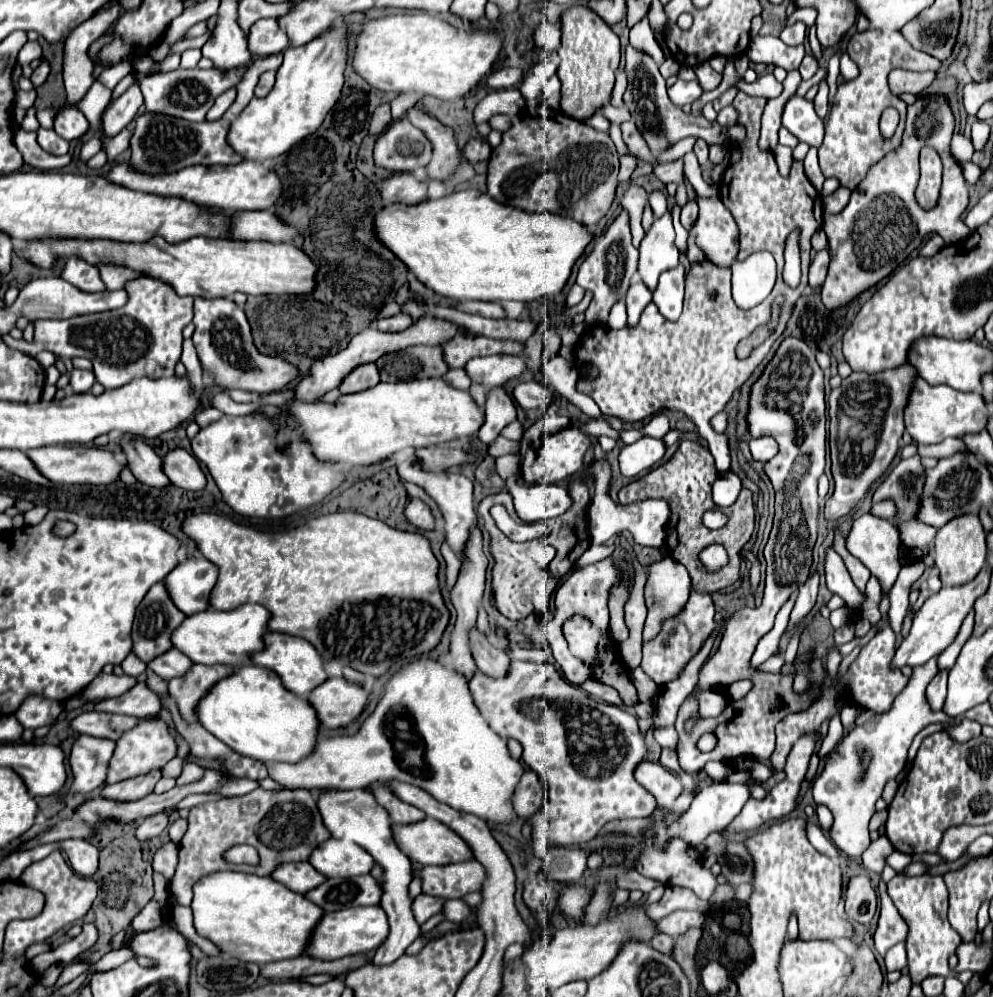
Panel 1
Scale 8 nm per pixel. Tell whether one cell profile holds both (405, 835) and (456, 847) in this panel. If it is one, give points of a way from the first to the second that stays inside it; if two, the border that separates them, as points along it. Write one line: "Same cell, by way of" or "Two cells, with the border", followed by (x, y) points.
Same cell, by way of (431, 841)

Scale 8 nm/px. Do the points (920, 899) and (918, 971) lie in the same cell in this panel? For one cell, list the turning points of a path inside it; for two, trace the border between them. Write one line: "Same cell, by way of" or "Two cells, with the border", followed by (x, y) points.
Same cell, by way of (925, 945)

